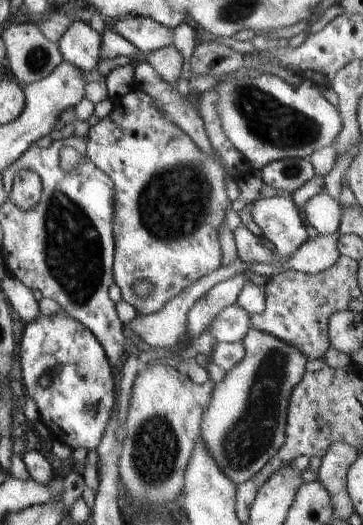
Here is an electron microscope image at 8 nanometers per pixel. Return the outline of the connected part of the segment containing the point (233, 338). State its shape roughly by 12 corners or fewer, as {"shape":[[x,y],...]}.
{"shape":[[236,303],[214,317],[218,343],[237,343],[251,329],[250,314]]}

